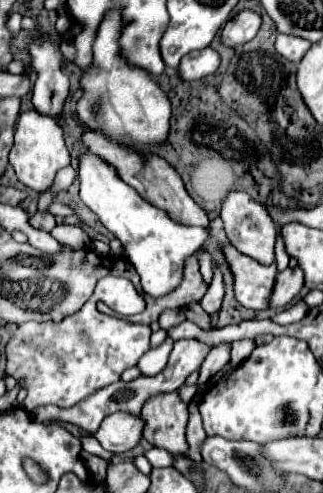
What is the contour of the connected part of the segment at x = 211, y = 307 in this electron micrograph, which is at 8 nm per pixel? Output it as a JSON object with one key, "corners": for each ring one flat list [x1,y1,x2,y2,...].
{"corners":[[212,264,212,270,214,270,214,278,212,278,212,284,204,296,204,300,200,302,202,308,208,312,208,314,216,314,222,306,222,298,224,298,224,282,222,282,222,272,218,268,218,264]]}

